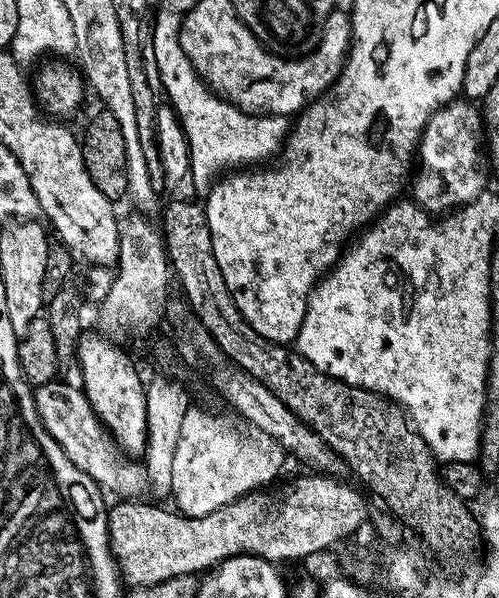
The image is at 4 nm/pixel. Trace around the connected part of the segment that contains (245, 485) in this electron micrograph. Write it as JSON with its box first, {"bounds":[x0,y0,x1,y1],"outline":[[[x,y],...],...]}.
{"bounds":[171,403,287,517],"outline":[[[197,403],[190,404],[187,415],[183,415],[183,424],[179,430],[179,443],[175,443],[175,460],[171,466],[171,487],[173,492],[171,494],[172,500],[177,500],[176,508],[180,510],[186,517],[202,517],[203,515],[211,515],[211,511],[215,511],[219,507],[229,505],[232,501],[237,500],[238,497],[244,497],[246,493],[252,493],[265,487],[268,481],[273,481],[277,477],[277,472],[281,469],[281,464],[287,461],[287,454],[281,445],[275,440],[271,439],[271,435],[263,432],[262,429],[254,429],[252,425],[238,419],[236,416],[230,415],[228,417],[225,413],[212,413],[209,409],[200,409]]]}

